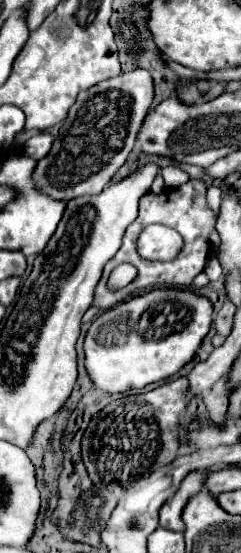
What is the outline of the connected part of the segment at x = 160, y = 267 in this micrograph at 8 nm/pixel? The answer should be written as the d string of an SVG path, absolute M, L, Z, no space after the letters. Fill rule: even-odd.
M192 179L188 181L186 185L182 187L176 187L176 189L166 189L162 191L160 195L156 193L146 193L142 199L140 199L140 213L136 217L134 223L128 225L126 233L124 233L124 239L122 239L122 247L120 251L116 253L116 257L112 261L106 263L104 267L104 273L102 273L102 279L100 283L96 285L96 291L94 291L94 307L98 307L100 311L108 311L112 307L116 307L118 303L138 295L138 293L144 293L144 291L150 291L150 289L160 289L160 287L166 287L166 289L186 289L192 279L204 271L206 267L206 261L210 257L210 233L214 231L214 223L216 223L216 213L208 207L208 201L206 201L206 183L202 179ZM150 223L162 223L166 227L172 227L176 229L182 239L184 239L184 247L182 251L178 253L178 257L174 261L146 261L142 259L138 253L136 253L136 239L140 235L140 231L150 225ZM118 263L132 263L136 269L138 269L138 277L136 281L132 281L128 287L124 287L122 291L118 293L110 293L106 289L106 281L108 281L108 275L110 271L118 265Z

